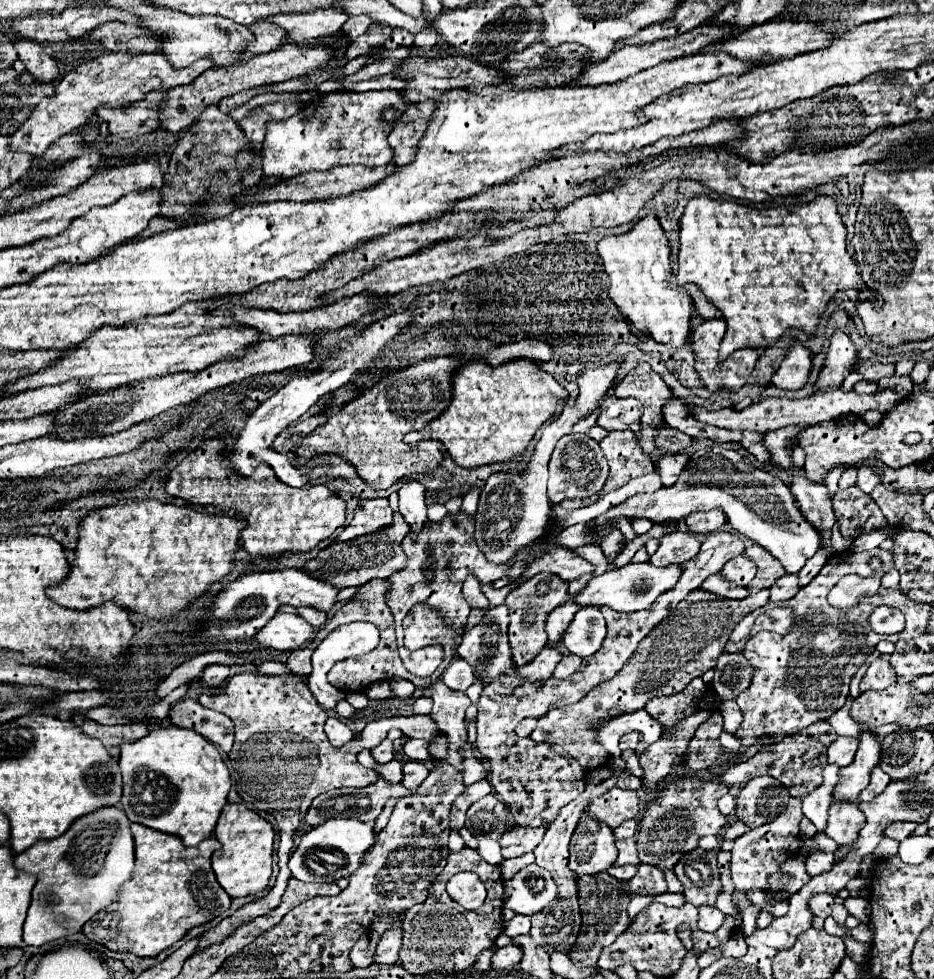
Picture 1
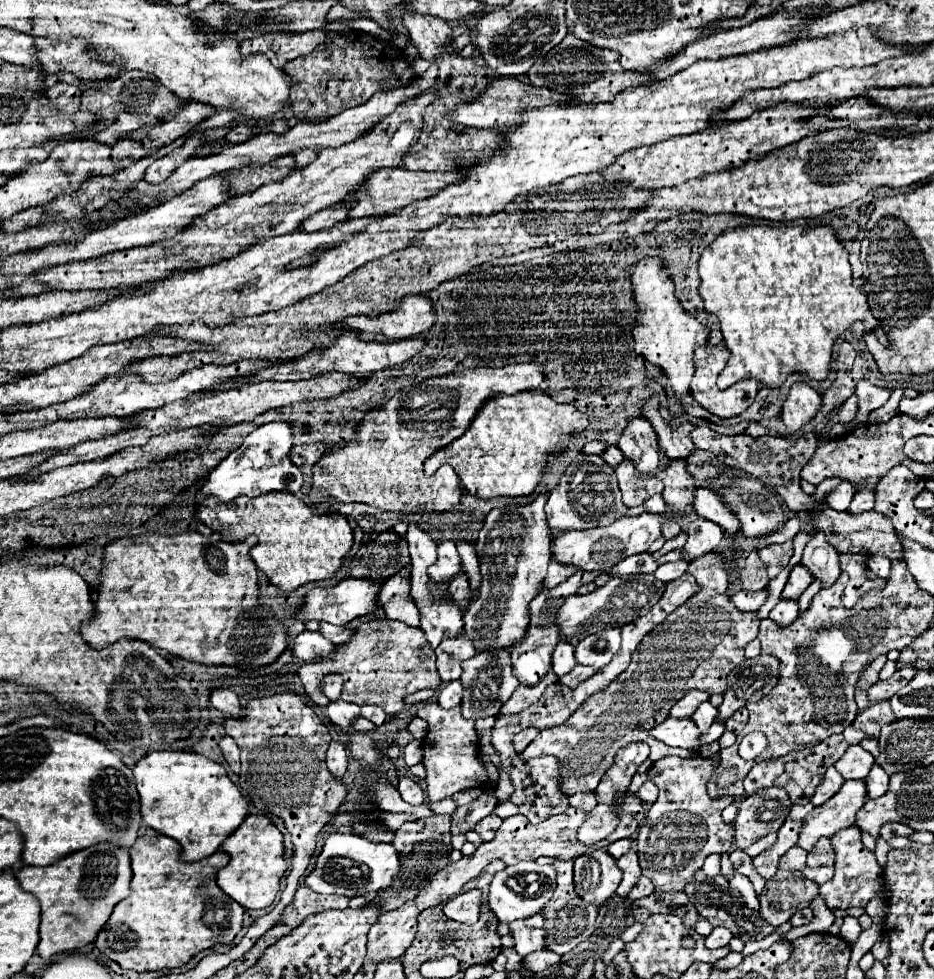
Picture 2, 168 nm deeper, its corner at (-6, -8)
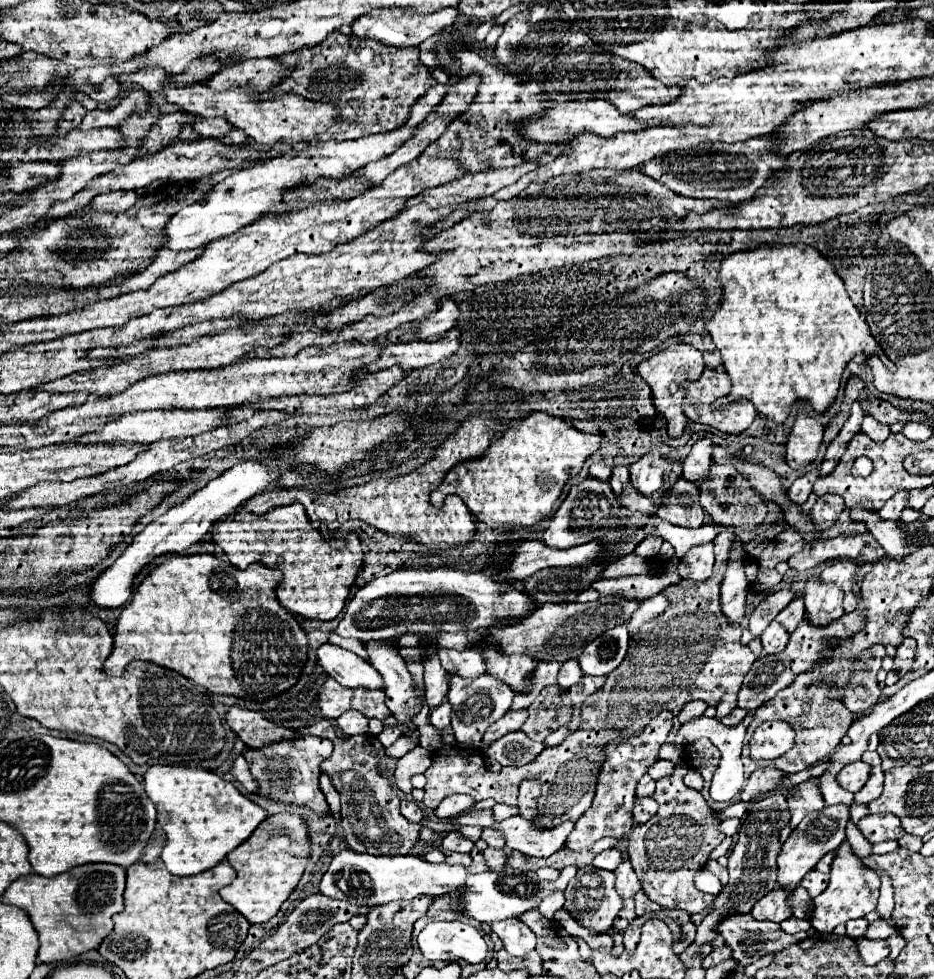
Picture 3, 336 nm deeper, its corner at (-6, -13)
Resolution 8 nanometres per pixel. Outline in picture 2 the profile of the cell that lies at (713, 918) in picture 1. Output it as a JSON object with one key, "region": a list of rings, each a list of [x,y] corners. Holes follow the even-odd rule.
{"region":[[[714,927],[712,933],[706,937],[706,947],[708,949],[716,949],[716,947],[724,947],[728,945],[732,939],[732,933],[726,927]]]}

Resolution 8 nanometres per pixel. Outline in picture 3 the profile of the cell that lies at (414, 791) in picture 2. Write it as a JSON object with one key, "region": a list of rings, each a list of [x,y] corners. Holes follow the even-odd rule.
{"region":[[[402,800],[402,804],[400,804],[400,814],[408,820],[408,822],[420,822],[422,820],[422,808],[414,802],[414,800]]]}

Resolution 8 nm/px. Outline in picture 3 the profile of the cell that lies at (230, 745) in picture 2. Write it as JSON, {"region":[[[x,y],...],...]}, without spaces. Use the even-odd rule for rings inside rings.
{"region":[[[238,756],[236,760],[234,760],[234,766],[232,766],[232,776],[240,782],[240,786],[244,786],[248,792],[258,792],[258,782],[252,778],[252,774],[250,774],[250,766],[248,766],[248,762],[242,758],[242,756]]]}

